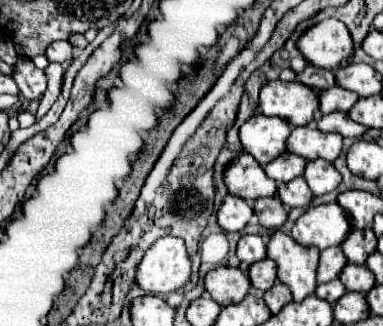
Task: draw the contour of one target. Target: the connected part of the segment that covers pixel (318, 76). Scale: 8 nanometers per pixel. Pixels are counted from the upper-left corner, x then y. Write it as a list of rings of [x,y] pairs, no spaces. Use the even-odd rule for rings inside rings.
[[[309,64],[305,68],[305,72],[297,74],[297,80],[307,84],[313,90],[327,90],[327,88],[335,86],[335,74],[331,70],[323,70],[323,68],[317,68],[313,64]]]

